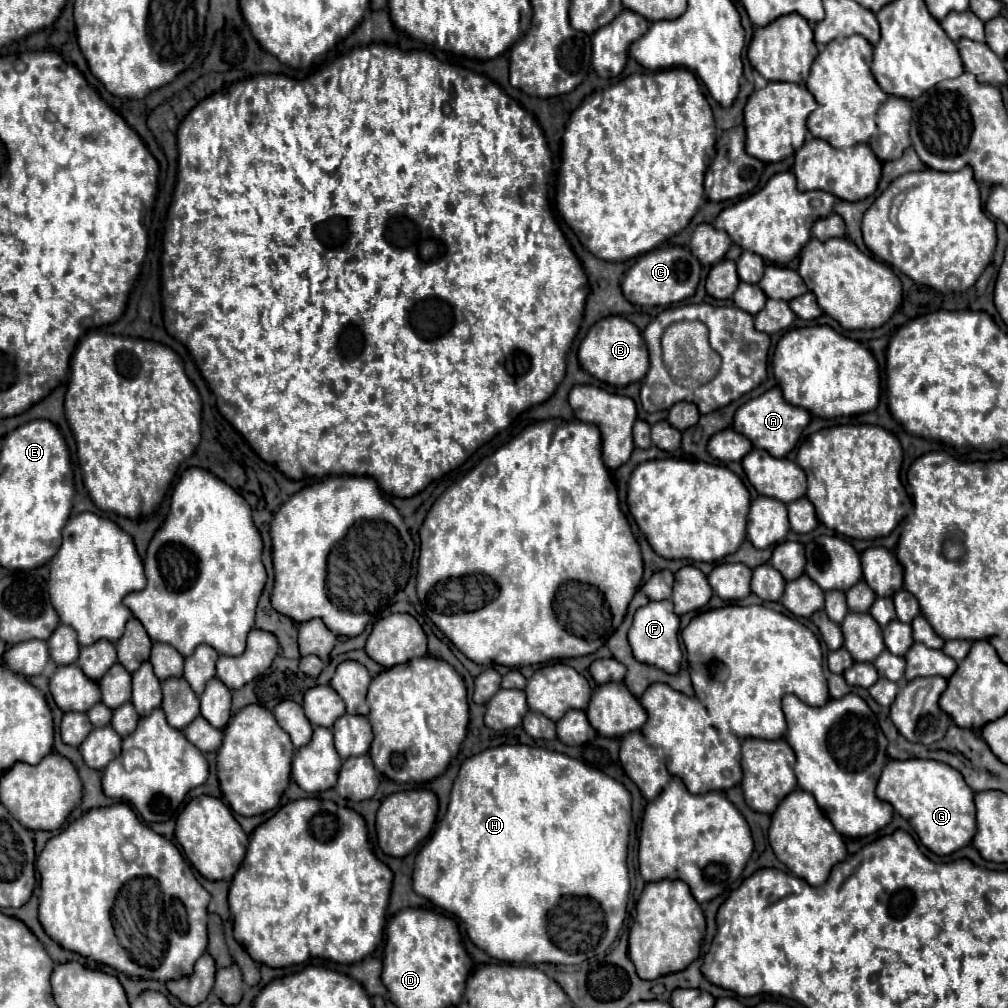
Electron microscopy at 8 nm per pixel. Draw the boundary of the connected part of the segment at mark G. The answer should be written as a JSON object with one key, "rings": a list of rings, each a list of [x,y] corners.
{"rings":[[[908,759],[908,761],[888,761],[882,769],[876,795],[910,821],[918,833],[922,845],[926,845],[936,855],[950,855],[956,849],[968,845],[976,833],[976,811],[974,811],[974,791],[966,785],[958,769],[934,761],[934,759]]]}

